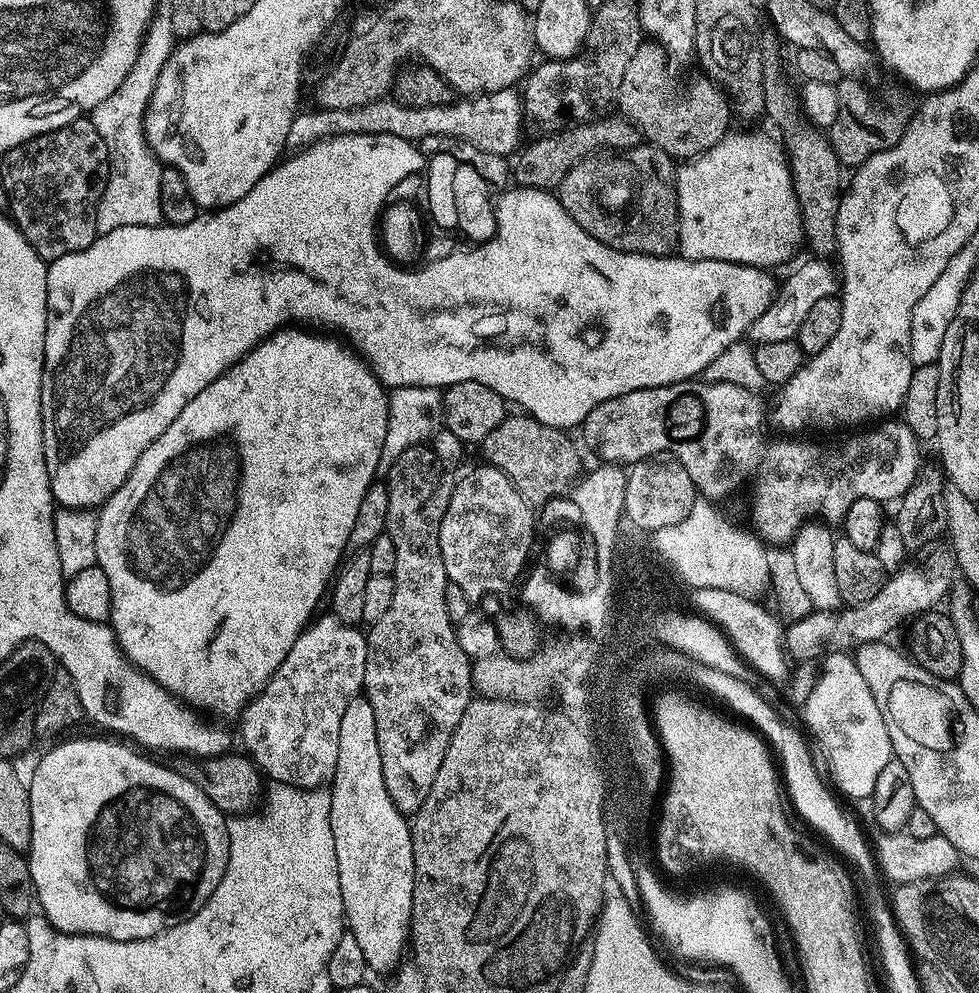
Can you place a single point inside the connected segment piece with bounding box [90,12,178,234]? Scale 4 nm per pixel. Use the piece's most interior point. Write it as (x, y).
(133, 195)

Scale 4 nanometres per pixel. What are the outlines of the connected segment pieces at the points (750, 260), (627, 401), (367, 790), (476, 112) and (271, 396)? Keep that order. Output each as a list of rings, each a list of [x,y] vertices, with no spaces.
[[[740,132],[723,136],[715,146],[706,150],[695,160],[685,163],[682,168],[682,178],[676,181],[676,197],[680,207],[680,239],[678,241],[679,255],[686,260],[725,260],[735,264],[754,264],[757,266],[772,266],[780,261],[790,250],[802,244],[800,206],[796,201],[795,186],[792,182],[792,169],[789,167],[789,157],[772,140],[764,136],[755,136],[752,132]]]
[[[700,378],[683,380],[670,386],[634,390],[602,402],[602,406],[590,410],[582,425],[582,433],[585,442],[601,456],[599,459],[610,464],[631,466],[639,460],[661,454],[675,458],[686,466],[686,474],[690,474],[696,483],[697,493],[716,502],[719,496],[734,491],[743,482],[744,475],[756,460],[756,451],[764,440],[764,412],[766,416],[766,408],[760,405],[760,398],[757,393],[733,384],[709,384]]]
[[[363,694],[355,696],[342,713],[342,730],[338,730],[338,766],[332,775],[330,785],[330,834],[334,834],[334,854],[338,858],[338,882],[342,886],[342,906],[347,931],[354,934],[362,954],[366,954],[366,962],[373,973],[391,973],[401,963],[402,948],[410,938],[410,925],[412,922],[412,891],[414,890],[414,850],[412,849],[412,829],[410,820],[405,813],[398,810],[386,790],[386,778],[382,778],[382,750],[378,750],[378,726],[374,726],[374,706]]]
[[[504,89],[483,93],[472,99],[461,99],[438,107],[406,107],[392,98],[375,100],[354,110],[311,110],[297,113],[286,136],[285,149],[290,152],[304,151],[320,140],[344,134],[390,134],[419,142],[430,135],[456,137],[468,141],[483,151],[509,157],[521,145],[520,130],[523,131],[521,97],[515,89]]]
[[[285,326],[273,332],[217,380],[210,382],[206,390],[190,398],[190,402],[182,406],[182,414],[166,426],[157,440],[146,446],[126,482],[98,509],[96,563],[106,574],[106,582],[110,582],[110,627],[116,634],[116,641],[120,643],[124,655],[140,671],[157,680],[173,696],[205,713],[217,712],[220,716],[235,717],[268,685],[268,679],[275,674],[278,666],[282,666],[286,654],[290,654],[290,646],[294,646],[296,639],[317,615],[316,607],[323,596],[325,599],[349,551],[348,539],[350,530],[354,530],[358,505],[380,472],[382,446],[386,443],[388,426],[389,389],[381,384],[368,360],[343,339],[335,335],[319,336],[316,332],[303,332],[300,328],[303,327]]]

